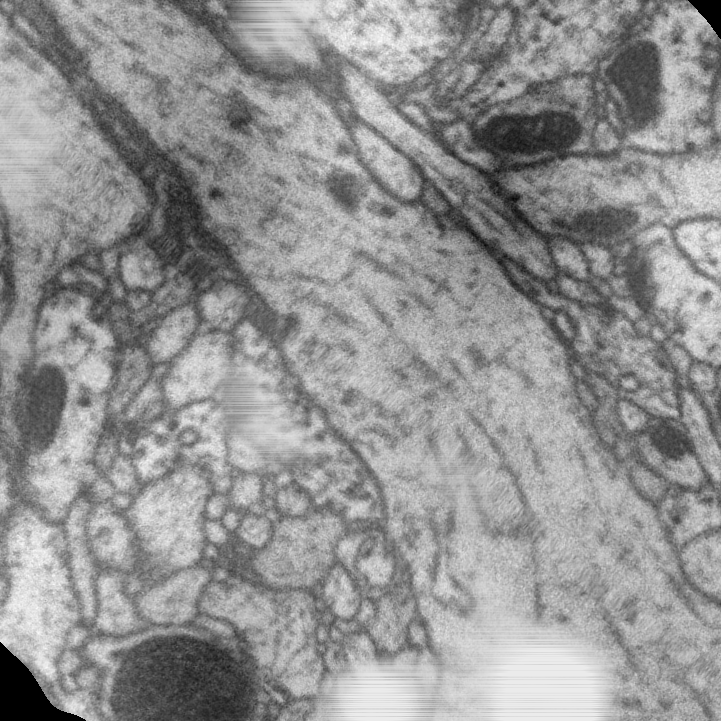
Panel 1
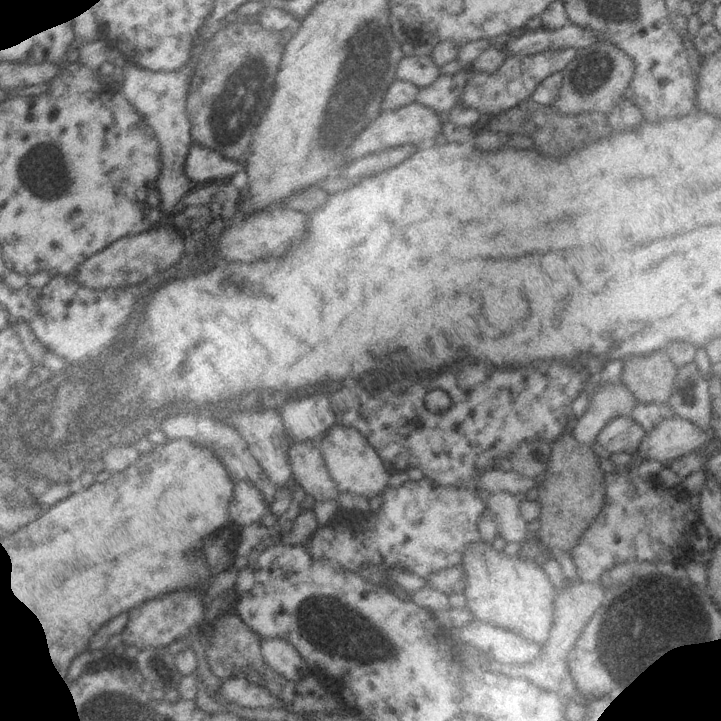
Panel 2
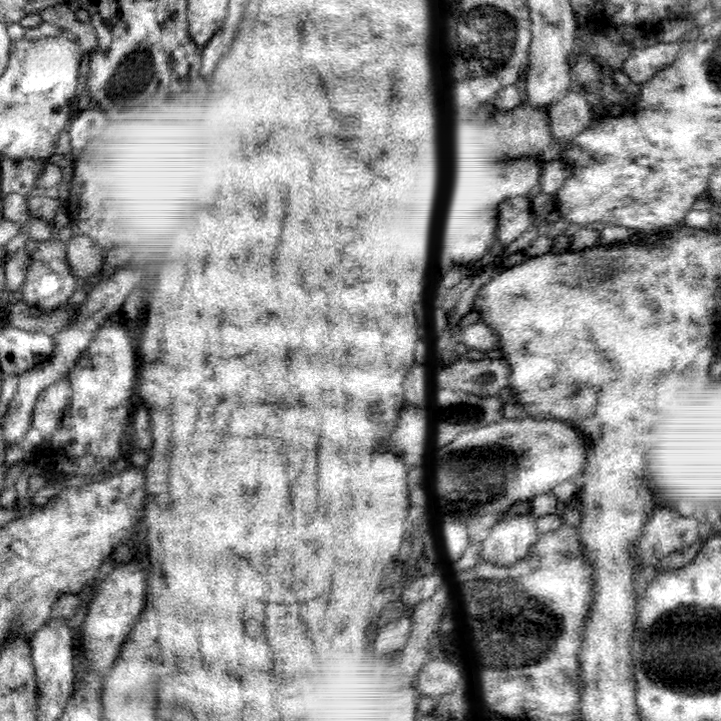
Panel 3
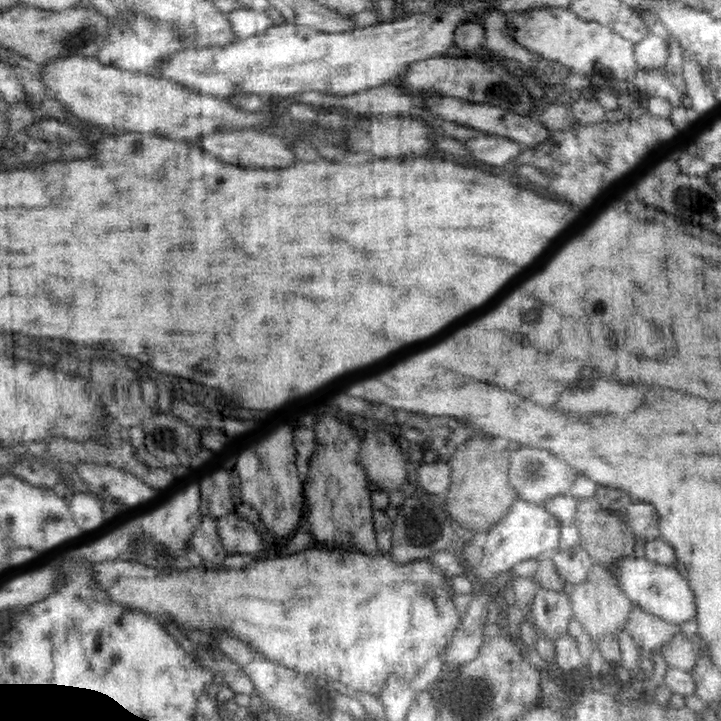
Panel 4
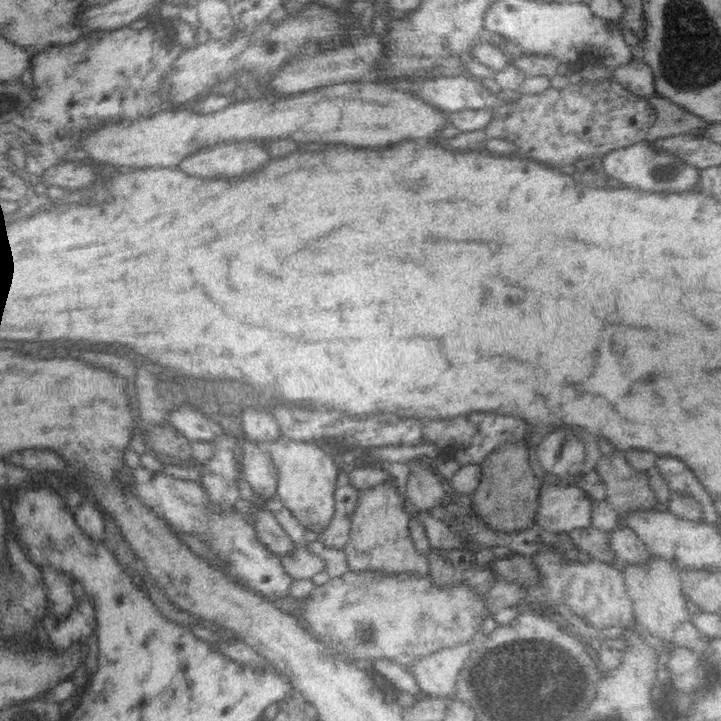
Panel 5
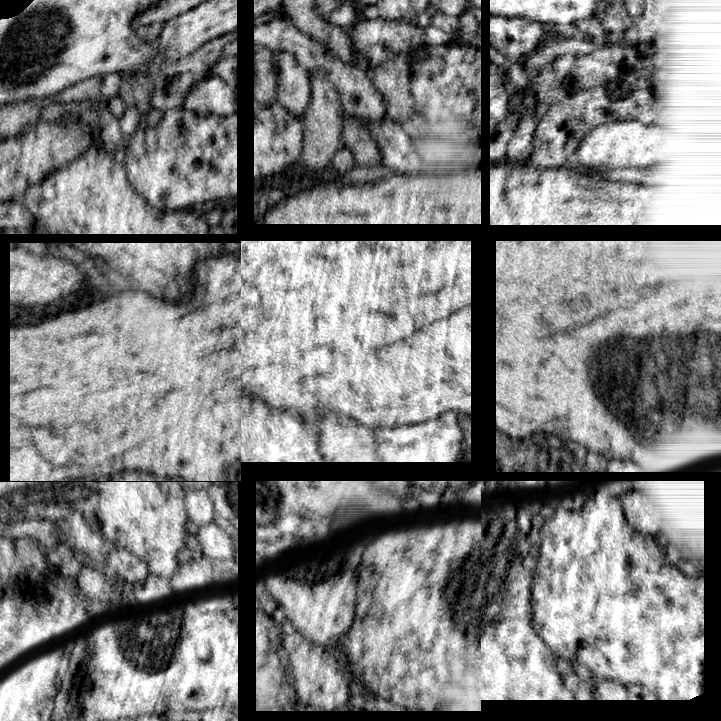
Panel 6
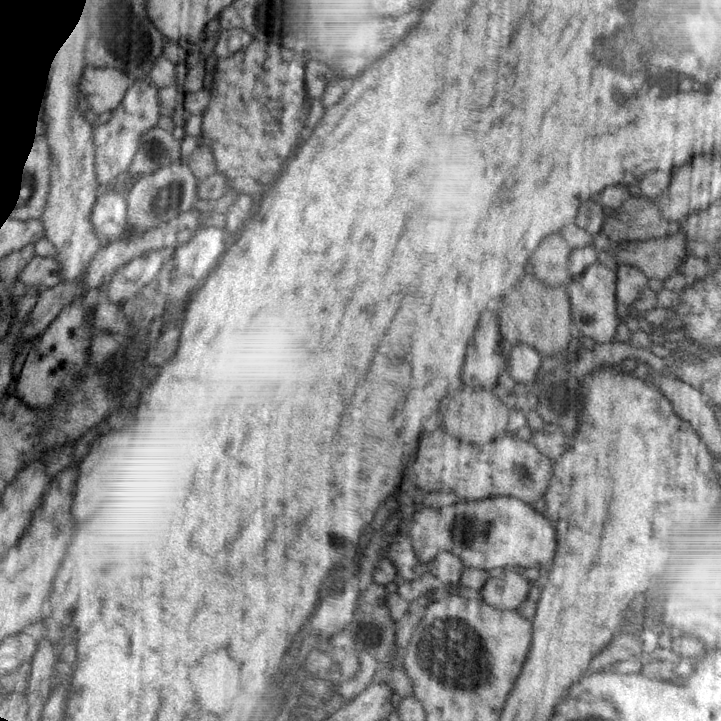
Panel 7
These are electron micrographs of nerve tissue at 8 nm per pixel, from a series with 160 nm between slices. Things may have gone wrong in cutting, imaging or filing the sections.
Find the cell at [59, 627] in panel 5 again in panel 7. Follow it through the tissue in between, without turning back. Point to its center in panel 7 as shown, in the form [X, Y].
[462, 659]

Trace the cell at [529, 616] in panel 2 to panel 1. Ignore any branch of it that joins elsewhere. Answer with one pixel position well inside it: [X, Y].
[167, 511]

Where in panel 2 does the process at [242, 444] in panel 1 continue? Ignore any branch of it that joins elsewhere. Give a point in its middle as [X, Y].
[496, 480]

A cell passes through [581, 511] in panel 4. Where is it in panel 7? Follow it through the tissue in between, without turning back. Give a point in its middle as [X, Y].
[639, 218]

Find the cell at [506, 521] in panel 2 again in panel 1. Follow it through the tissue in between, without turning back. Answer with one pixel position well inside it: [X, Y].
[247, 491]

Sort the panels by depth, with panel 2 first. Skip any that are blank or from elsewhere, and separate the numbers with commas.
2, 1, 5, 4, 7, 3, 6

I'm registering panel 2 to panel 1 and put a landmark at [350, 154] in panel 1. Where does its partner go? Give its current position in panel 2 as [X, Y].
[204, 267]

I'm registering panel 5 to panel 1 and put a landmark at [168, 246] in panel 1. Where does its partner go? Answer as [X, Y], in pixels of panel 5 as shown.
[182, 386]

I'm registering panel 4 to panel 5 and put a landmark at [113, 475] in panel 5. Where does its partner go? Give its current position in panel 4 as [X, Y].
[113, 482]

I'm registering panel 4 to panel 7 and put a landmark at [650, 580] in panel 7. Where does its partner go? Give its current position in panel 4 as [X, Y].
[289, 669]

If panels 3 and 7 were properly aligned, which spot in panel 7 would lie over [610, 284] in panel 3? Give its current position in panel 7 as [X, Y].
[660, 415]

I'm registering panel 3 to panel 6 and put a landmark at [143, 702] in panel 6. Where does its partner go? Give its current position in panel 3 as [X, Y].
[601, 668]

